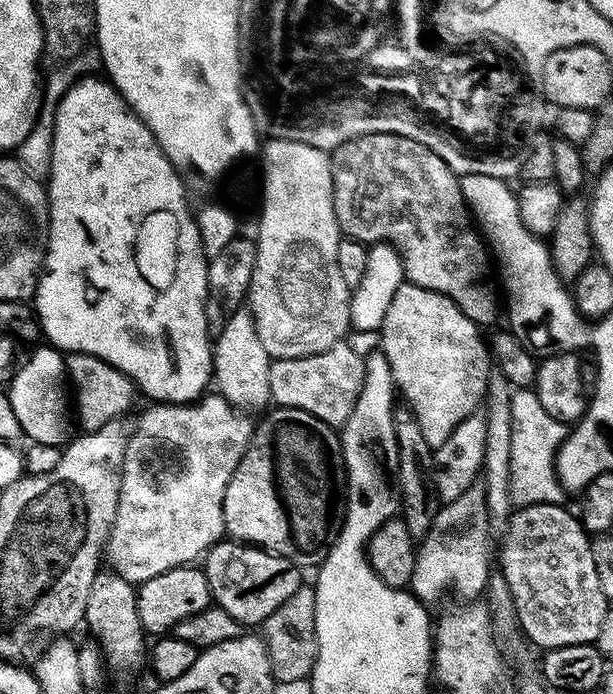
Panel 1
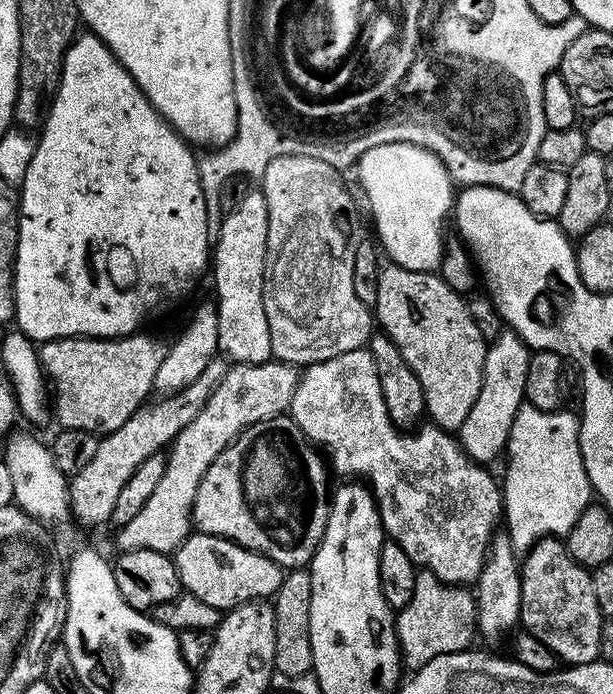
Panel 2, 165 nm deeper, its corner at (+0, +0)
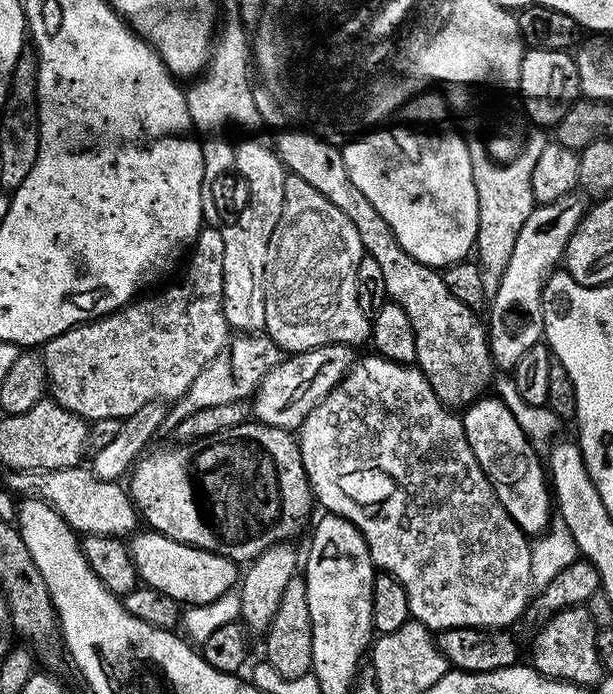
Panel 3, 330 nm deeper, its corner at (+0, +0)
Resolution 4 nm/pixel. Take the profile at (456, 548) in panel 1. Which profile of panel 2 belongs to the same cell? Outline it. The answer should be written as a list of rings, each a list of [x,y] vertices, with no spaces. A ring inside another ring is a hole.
[[[420,570],[414,582],[414,598],[395,613],[396,637],[403,667],[415,670],[426,666],[438,654],[463,652],[478,636],[476,598],[467,587],[444,584],[433,572]]]

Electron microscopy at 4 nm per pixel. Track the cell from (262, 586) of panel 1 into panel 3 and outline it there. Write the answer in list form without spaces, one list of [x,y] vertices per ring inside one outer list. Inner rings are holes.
[[[155,530],[137,531],[131,537],[130,551],[132,561],[136,563],[136,575],[147,587],[162,590],[162,594],[170,594],[170,598],[188,606],[209,604],[229,595],[242,576],[237,561],[217,552],[183,544]]]

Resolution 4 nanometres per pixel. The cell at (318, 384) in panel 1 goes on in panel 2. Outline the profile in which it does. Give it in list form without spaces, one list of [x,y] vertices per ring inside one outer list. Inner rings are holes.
[[[367,347],[307,365],[296,384],[290,415],[313,445],[329,448],[326,456],[335,475],[337,472],[344,476],[340,478],[359,478],[370,485],[385,537],[402,546],[417,569],[433,572],[444,584],[475,585],[489,554],[489,544],[498,532],[496,523],[499,525],[502,520],[504,498],[501,485],[497,477],[495,480],[488,473],[485,465],[477,464],[465,454],[464,447],[453,433],[444,432],[431,422],[403,432],[390,422],[386,402],[382,402],[382,386],[378,386],[378,370]]]

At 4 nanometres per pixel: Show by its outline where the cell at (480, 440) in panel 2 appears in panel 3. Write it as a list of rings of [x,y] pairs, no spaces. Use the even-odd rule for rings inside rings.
[[[580,194],[563,196],[549,204],[536,204],[530,218],[519,230],[513,256],[502,274],[497,293],[490,298],[486,308],[488,349],[497,369],[511,370],[530,346],[544,340],[544,282],[557,271],[564,259],[564,248],[589,207],[589,201]]]

